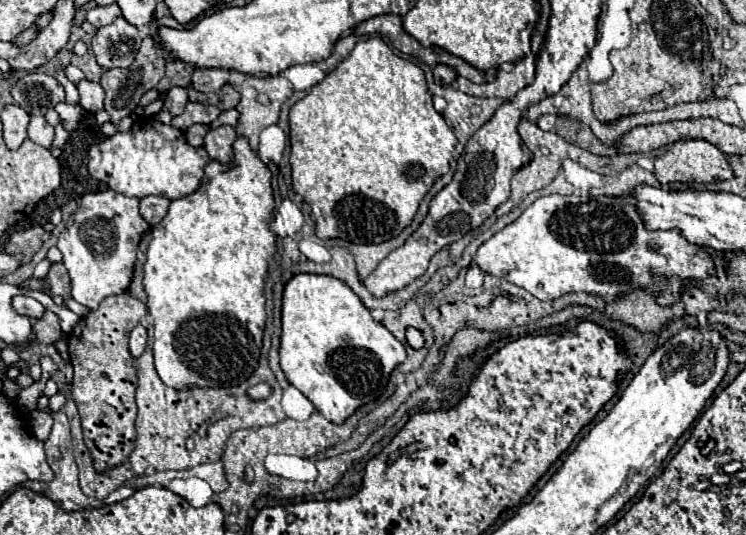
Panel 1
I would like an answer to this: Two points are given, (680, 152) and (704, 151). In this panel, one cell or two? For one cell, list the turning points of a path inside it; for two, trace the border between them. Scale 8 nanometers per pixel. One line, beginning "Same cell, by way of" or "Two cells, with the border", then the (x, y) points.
Same cell, by way of (692, 150)

